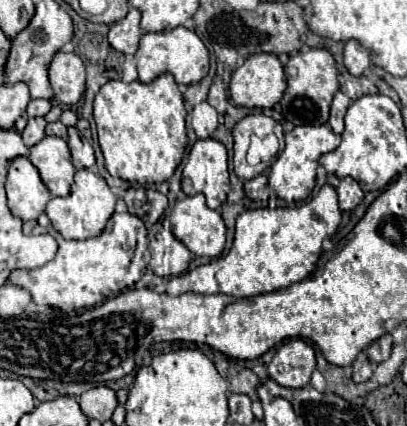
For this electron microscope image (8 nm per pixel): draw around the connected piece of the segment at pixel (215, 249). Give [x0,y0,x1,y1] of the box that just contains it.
[170,195,226,257]

